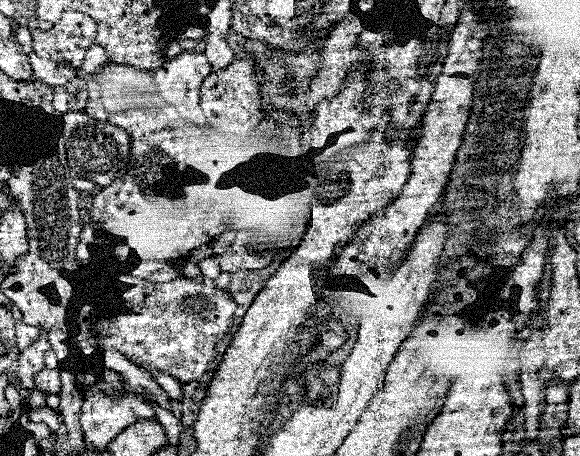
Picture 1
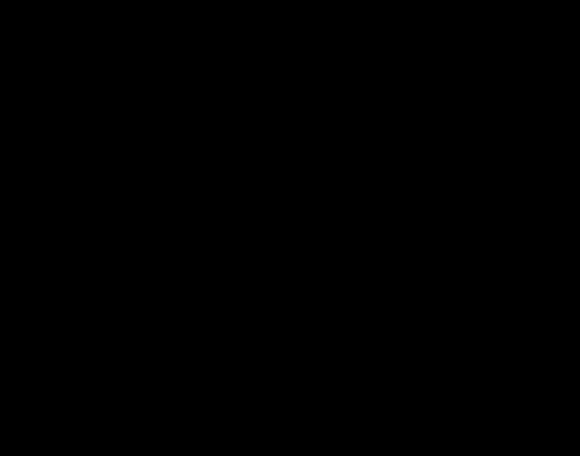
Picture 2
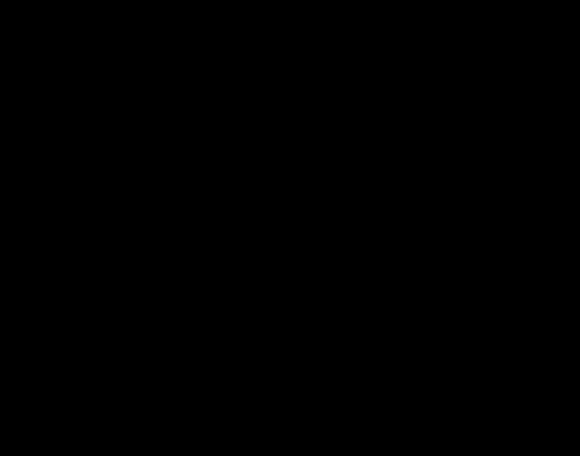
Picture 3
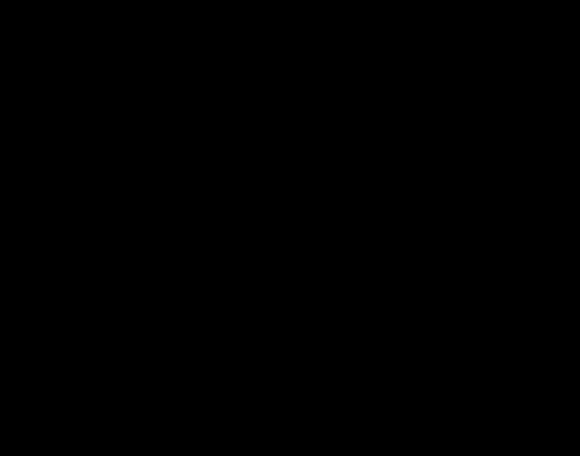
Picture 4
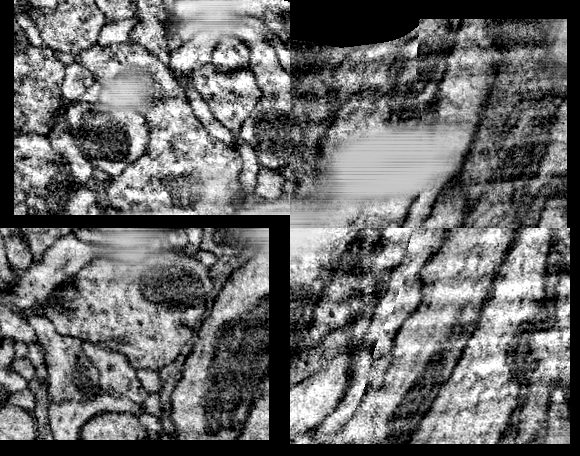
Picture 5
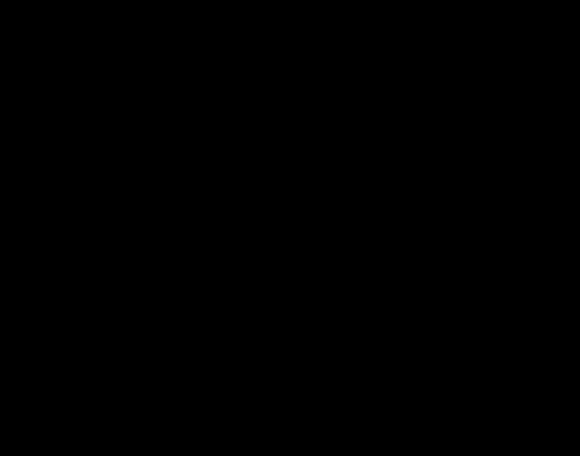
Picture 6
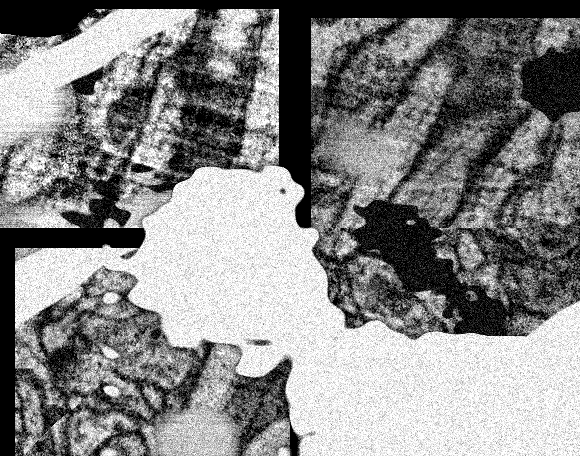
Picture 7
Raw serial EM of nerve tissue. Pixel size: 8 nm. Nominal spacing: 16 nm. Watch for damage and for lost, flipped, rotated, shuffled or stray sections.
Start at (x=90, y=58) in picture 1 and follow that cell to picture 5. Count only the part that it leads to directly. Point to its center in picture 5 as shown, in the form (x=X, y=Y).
(x=112, y=32)

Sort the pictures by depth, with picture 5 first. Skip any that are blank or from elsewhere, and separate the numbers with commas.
5, 7, 1

